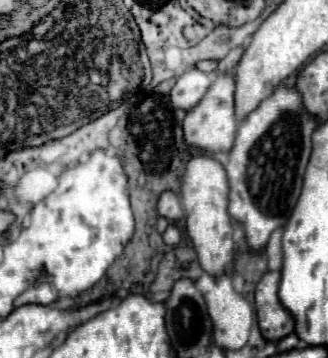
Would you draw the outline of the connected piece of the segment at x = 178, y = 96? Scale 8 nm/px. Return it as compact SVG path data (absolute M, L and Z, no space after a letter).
M194 68L190 72L184 72L176 80L176 84L170 92L170 98L172 98L174 106L178 106L182 110L190 110L202 100L202 96L210 88L210 84L212 84L212 78L208 78L208 74L204 74L202 70Z

